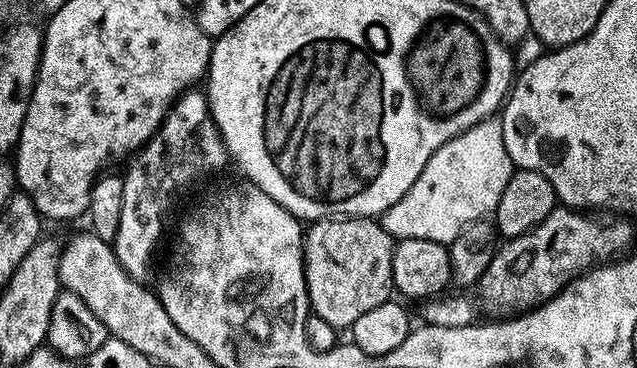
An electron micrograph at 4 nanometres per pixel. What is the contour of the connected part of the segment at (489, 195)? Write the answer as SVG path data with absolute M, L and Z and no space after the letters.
M499 118L483 119L478 121L478 125L466 129L438 148L430 157L430 161L426 161L422 173L418 173L418 181L414 181L408 192L394 205L390 205L390 209L386 209L378 221L382 229L386 229L386 233L390 233L396 241L429 239L445 245L450 244L467 223L491 216L495 212L502 197L502 189L506 189L506 181L510 181L513 170L510 153L506 153L506 141L502 141Z

